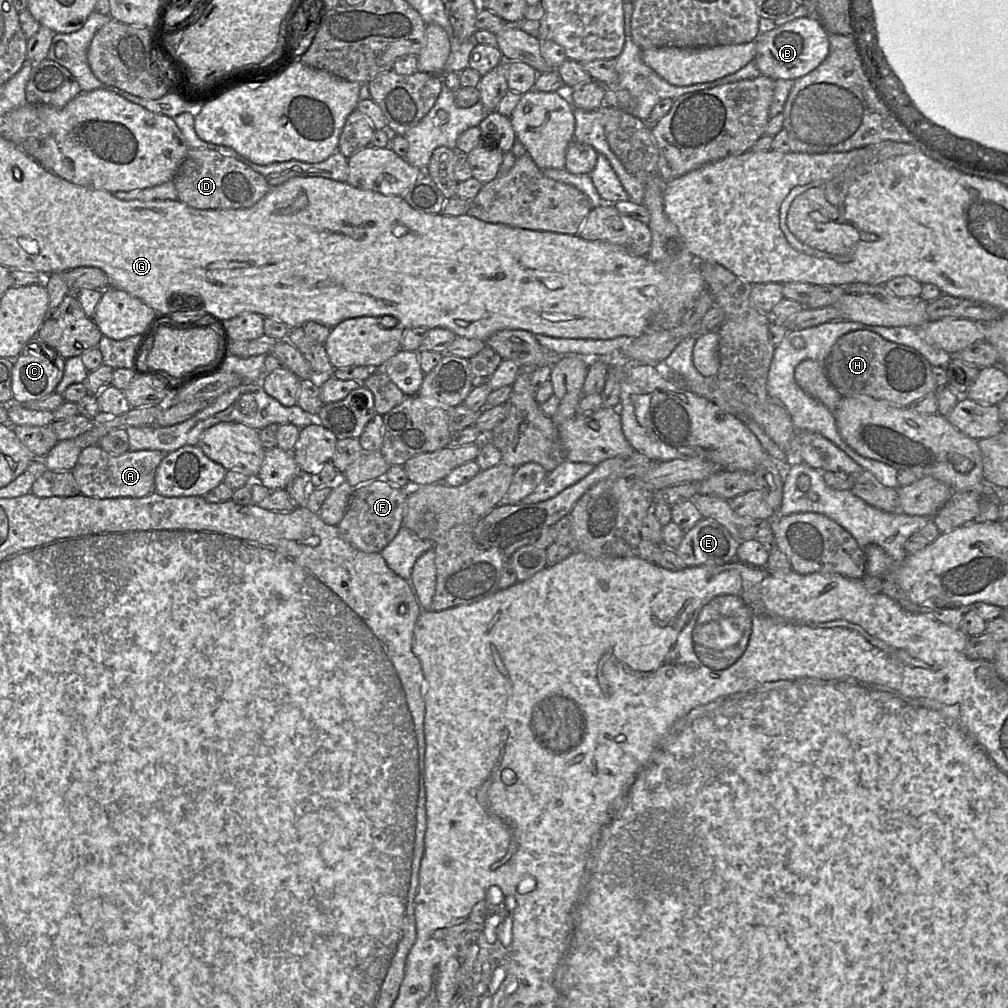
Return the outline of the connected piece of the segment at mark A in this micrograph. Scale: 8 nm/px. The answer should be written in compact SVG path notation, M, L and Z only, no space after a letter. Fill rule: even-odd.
M99 445L81 450L72 474L78 484L80 494L99 498L132 497L141 498L155 492L156 469L165 454L159 450L127 451L118 456L104 451Z

